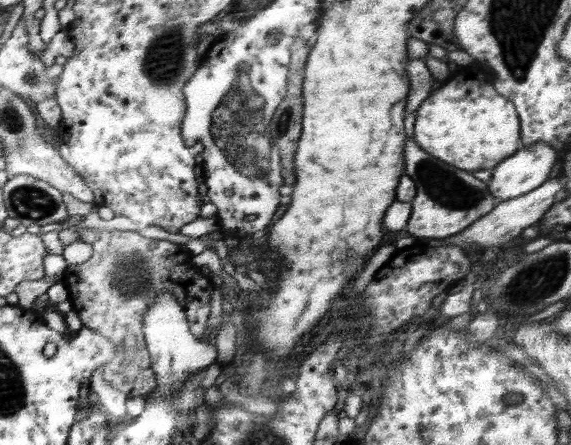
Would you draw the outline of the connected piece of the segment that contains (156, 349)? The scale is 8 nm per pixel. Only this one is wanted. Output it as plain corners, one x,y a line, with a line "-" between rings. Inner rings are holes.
161,292
144,316
144,337
151,354
152,370
156,373
159,390
173,398
193,372
216,362
214,343
199,341
192,333
185,310
177,303
175,294

